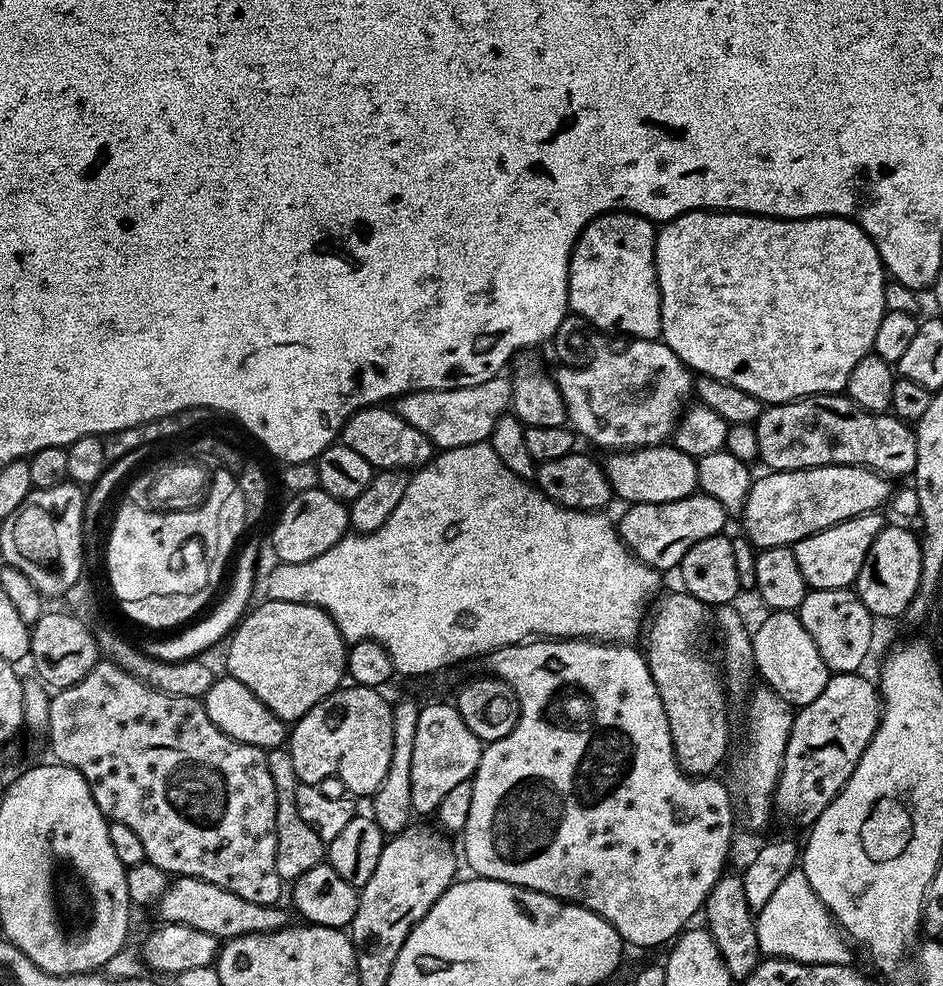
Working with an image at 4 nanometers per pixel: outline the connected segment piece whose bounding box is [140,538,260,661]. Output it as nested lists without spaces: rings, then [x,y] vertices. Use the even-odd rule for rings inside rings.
[[[256,538],[250,539],[240,550],[235,562],[230,582],[220,600],[196,621],[187,625],[184,629],[173,633],[170,638],[158,638],[146,640],[140,644],[141,652],[145,656],[154,657],[162,661],[182,661],[195,659],[204,654],[208,648],[220,643],[231,635],[233,628],[244,618],[249,606],[250,598],[254,592],[254,578],[256,576],[256,564],[260,556],[260,542]]]

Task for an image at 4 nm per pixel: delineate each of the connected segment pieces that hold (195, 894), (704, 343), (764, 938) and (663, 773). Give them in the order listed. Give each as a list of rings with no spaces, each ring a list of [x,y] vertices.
[[[176,876],[158,902],[159,919],[163,923],[194,926],[194,930],[206,930],[206,934],[215,936],[220,942],[233,940],[236,936],[277,932],[279,928],[289,927],[289,909],[280,907],[276,904],[246,902],[246,898],[238,898],[238,894],[222,890],[222,886],[214,886],[214,882],[206,882],[193,876]]]
[[[701,210],[699,212],[684,212],[678,218],[667,221],[656,233],[656,281],[662,285],[662,303],[660,306],[660,336],[665,344],[674,350],[674,354],[684,363],[685,368],[693,373],[709,376],[727,384],[738,386],[738,390],[746,390],[754,398],[769,404],[787,404],[790,400],[799,400],[805,396],[823,396],[825,394],[840,394],[847,389],[850,370],[862,362],[864,356],[872,352],[874,334],[878,334],[878,326],[882,326],[882,318],[886,311],[884,307],[884,286],[886,283],[886,269],[880,260],[874,242],[852,220],[842,216],[812,216],[809,220],[779,220],[773,216],[751,216],[748,212],[725,212],[723,210]]]
[[[793,870],[778,885],[778,890],[755,913],[758,946],[765,957],[793,960],[799,964],[852,964],[853,945],[846,939],[841,927],[814,894],[810,878],[802,870]]]
[[[532,638],[523,644],[511,644],[505,648],[493,648],[487,653],[487,671],[495,676],[497,680],[504,680],[514,690],[514,694],[520,703],[520,714],[522,717],[522,732],[524,728],[524,740],[509,738],[507,740],[493,740],[481,751],[480,761],[476,767],[476,774],[472,777],[472,797],[470,798],[470,818],[466,818],[466,826],[462,833],[464,839],[464,856],[468,859],[468,864],[473,868],[477,877],[486,880],[501,880],[517,884],[520,888],[529,888],[535,892],[541,892],[547,896],[555,896],[557,900],[563,900],[570,904],[580,904],[583,908],[588,908],[594,914],[601,916],[614,930],[618,930],[620,939],[625,945],[632,945],[641,950],[656,948],[659,944],[667,945],[676,939],[685,928],[693,923],[692,915],[699,913],[704,907],[704,900],[710,894],[710,890],[718,882],[718,878],[726,871],[724,863],[728,860],[728,851],[732,848],[732,796],[728,793],[728,788],[717,778],[697,778],[688,775],[680,769],[680,764],[676,761],[674,746],[670,738],[670,726],[666,718],[666,710],[662,706],[662,698],[658,698],[658,686],[654,686],[654,678],[648,669],[648,661],[644,659],[643,651],[639,647],[628,644],[613,644],[611,642],[601,642],[599,640],[569,640],[567,638]]]

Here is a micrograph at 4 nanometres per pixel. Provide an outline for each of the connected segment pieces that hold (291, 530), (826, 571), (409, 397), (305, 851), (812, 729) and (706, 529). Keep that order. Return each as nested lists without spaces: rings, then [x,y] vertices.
[[[312,487],[301,492],[291,493],[287,497],[284,509],[272,528],[272,548],[276,551],[276,560],[282,564],[301,564],[326,554],[349,531],[349,505],[343,500],[326,494],[322,487]]]
[[[867,512],[799,540],[792,548],[792,553],[794,558],[798,558],[798,570],[802,570],[802,578],[809,589],[855,585],[858,570],[862,570],[862,562],[866,562],[866,554],[874,538],[878,538],[886,526],[886,520],[882,517],[880,512]]]
[[[501,374],[478,386],[466,386],[454,390],[422,390],[407,392],[396,397],[394,411],[410,422],[414,430],[422,430],[437,449],[457,448],[485,443],[491,437],[494,426],[512,407],[512,380]]]
[[[287,747],[269,748],[266,752],[270,766],[270,778],[274,778],[274,794],[276,795],[276,865],[281,881],[296,880],[306,870],[314,870],[326,856],[326,842],[306,826],[302,814],[298,814],[298,786],[300,779],[294,770],[294,758],[290,758]]]
[[[837,672],[829,675],[822,694],[818,694],[818,698],[814,698],[814,702],[803,705],[792,717],[792,729],[790,730],[790,738],[786,742],[786,754],[782,762],[782,770],[780,771],[778,782],[776,783],[776,792],[772,796],[772,806],[775,815],[777,817],[781,816],[788,824],[804,824],[803,826],[811,826],[818,818],[818,814],[822,814],[822,810],[826,810],[826,806],[830,806],[830,802],[834,802],[834,798],[844,789],[846,782],[850,782],[850,774],[854,774],[854,766],[858,766],[858,758],[862,758],[866,746],[870,746],[870,742],[876,733],[876,727],[880,725],[881,715],[882,701],[880,699],[880,689],[873,681],[871,684],[871,682],[864,677],[864,674]]]
[[[695,491],[686,498],[678,498],[665,504],[633,504],[625,507],[624,517],[618,520],[618,531],[629,552],[661,574],[679,569],[686,550],[702,538],[719,536],[730,520],[730,514],[718,502],[702,491]]]

